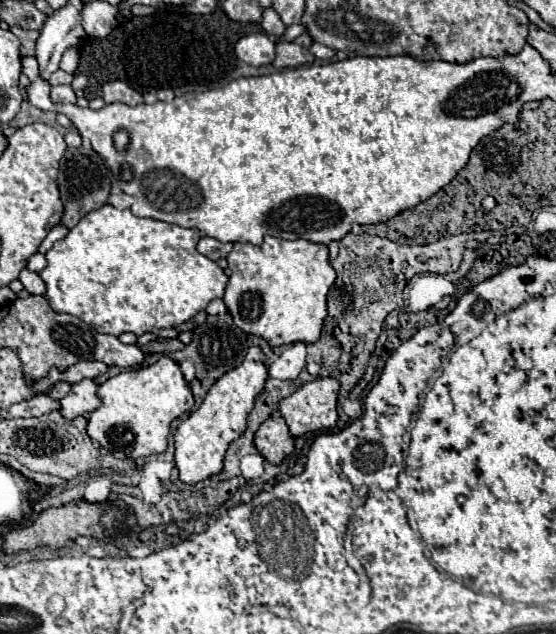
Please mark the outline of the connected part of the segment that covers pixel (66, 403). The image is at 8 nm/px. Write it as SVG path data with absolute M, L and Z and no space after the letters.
M86 378L78 384L72 384L72 392L60 400L60 404L62 404L60 414L70 420L76 416L84 416L86 412L90 414L100 404L96 390L98 390L98 384L90 378Z

